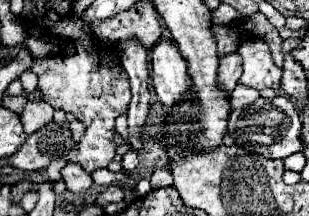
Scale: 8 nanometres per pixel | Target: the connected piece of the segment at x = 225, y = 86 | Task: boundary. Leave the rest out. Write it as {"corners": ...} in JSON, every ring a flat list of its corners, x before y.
{"corners":[[233,52,233,54,227,54,221,64,219,64,219,72,217,72,217,82,219,82,219,88,223,92,233,92,237,80,241,76,241,60,239,56]]}

